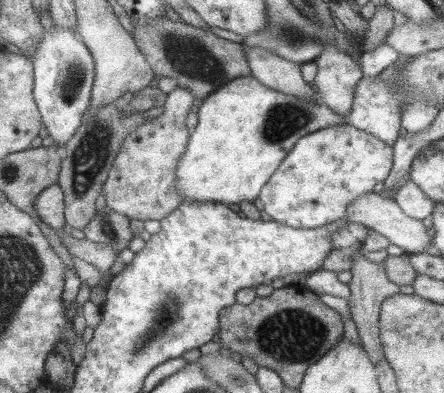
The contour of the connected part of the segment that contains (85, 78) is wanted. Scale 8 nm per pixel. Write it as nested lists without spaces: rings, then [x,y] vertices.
[[[53,23],[53,29],[45,29],[39,46],[28,58],[33,63],[33,96],[42,123],[54,139],[53,143],[63,147],[76,133],[85,111],[91,105],[91,91],[96,79],[93,55],[82,40],[76,39],[73,31]]]

